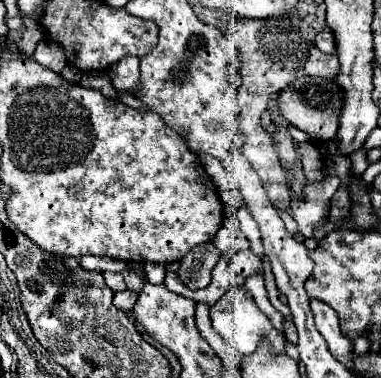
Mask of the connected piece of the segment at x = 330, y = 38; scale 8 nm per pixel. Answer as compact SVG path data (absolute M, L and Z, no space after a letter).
M324 29L316 35L314 45L322 51L322 53L334 53L334 35L330 35L330 29Z

